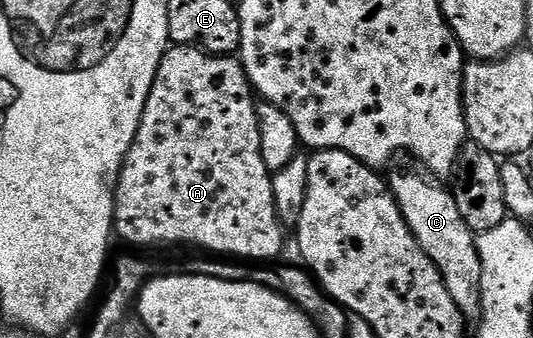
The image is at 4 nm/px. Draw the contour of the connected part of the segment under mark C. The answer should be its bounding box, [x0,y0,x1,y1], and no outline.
[386,159,482,321]

